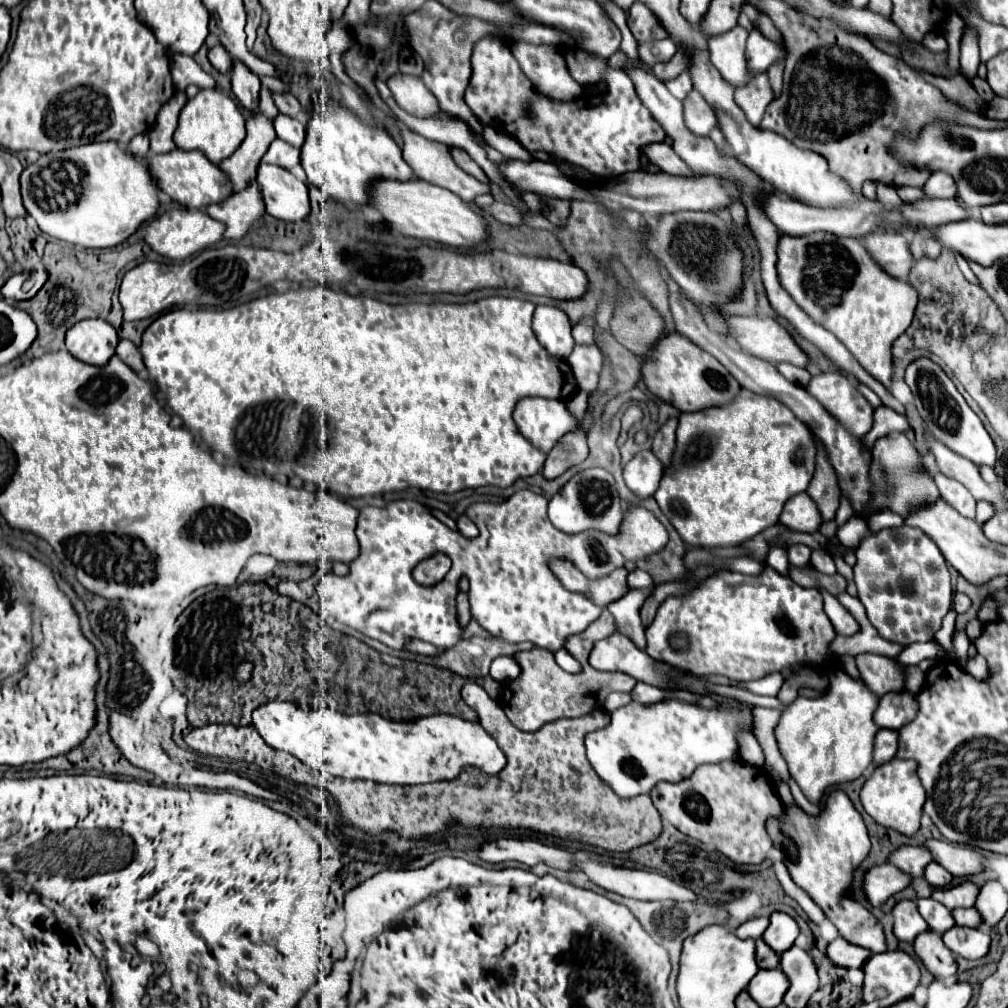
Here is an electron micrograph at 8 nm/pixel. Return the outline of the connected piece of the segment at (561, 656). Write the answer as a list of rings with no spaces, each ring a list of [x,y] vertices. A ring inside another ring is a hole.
[[[557,650],[555,652],[555,660],[557,660],[557,664],[565,671],[569,673],[578,673],[581,671],[581,666],[567,650]]]

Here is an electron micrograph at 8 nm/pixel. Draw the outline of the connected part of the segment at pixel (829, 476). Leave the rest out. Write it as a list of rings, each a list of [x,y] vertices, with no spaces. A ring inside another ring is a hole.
[[[817,440],[817,446],[819,446],[817,470],[815,470],[815,476],[807,488],[807,494],[817,504],[821,520],[831,522],[835,518],[837,508],[839,508],[839,486],[837,486],[837,476],[827,460],[827,452],[819,440]]]

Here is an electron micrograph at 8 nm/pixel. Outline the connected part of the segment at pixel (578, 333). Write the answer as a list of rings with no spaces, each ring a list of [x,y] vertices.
[[[581,318],[577,324],[573,324],[573,338],[577,344],[595,344],[595,320]]]

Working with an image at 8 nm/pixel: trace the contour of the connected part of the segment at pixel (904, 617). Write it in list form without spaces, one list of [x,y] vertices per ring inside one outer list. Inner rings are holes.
[[[901,526],[901,528],[869,534],[859,544],[855,556],[857,556],[857,564],[853,570],[855,570],[855,586],[859,592],[857,598],[865,606],[867,618],[875,626],[879,636],[889,642],[897,642],[901,646],[909,646],[913,642],[929,642],[935,636],[935,632],[941,628],[941,622],[951,608],[949,570],[937,544],[929,536],[925,536],[919,528]]]

